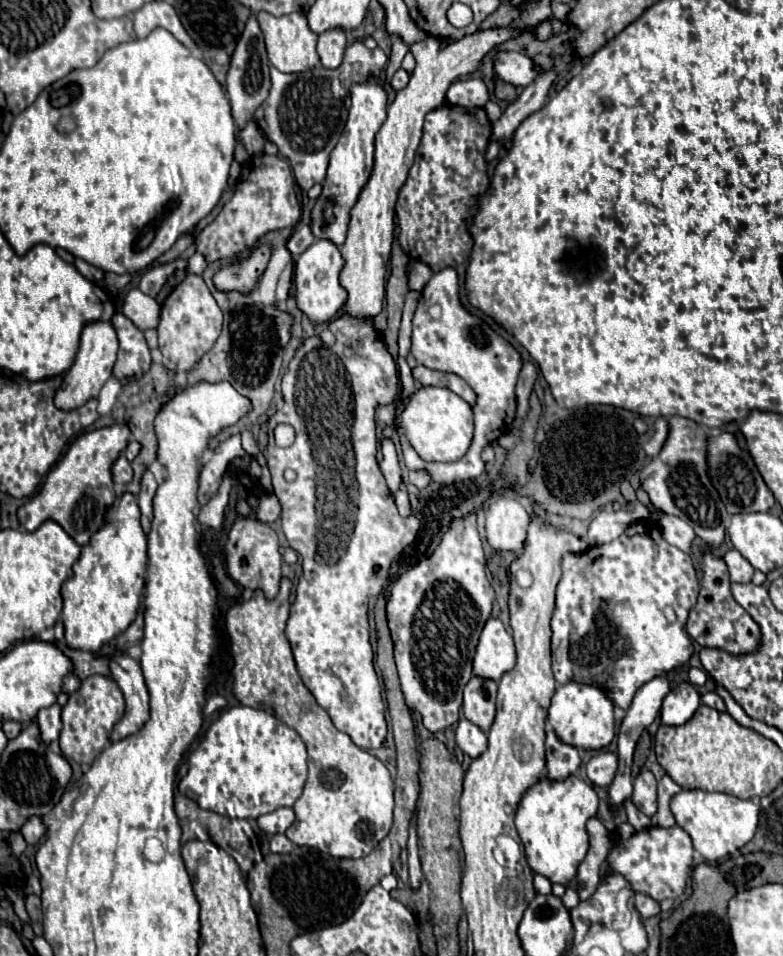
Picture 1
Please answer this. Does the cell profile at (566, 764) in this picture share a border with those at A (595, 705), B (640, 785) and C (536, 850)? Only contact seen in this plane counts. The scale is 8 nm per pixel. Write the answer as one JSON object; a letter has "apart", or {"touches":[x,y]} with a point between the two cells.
{"A":{"touches":[559,738]},"B":"apart","C":{"touches":[559,780]}}

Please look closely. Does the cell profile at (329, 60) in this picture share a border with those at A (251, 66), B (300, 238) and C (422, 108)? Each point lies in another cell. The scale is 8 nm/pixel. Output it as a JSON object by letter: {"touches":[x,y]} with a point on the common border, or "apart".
{"A":"apart","B":"apart","C":"apart"}

